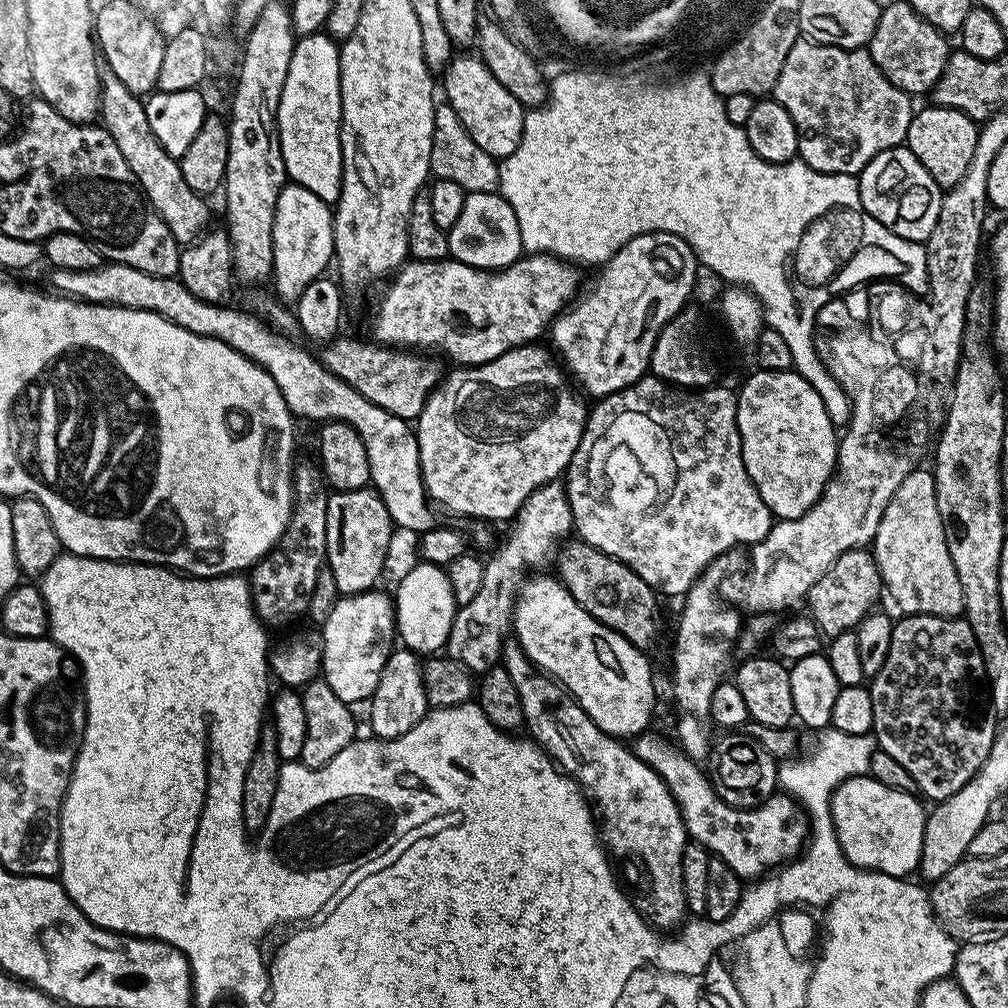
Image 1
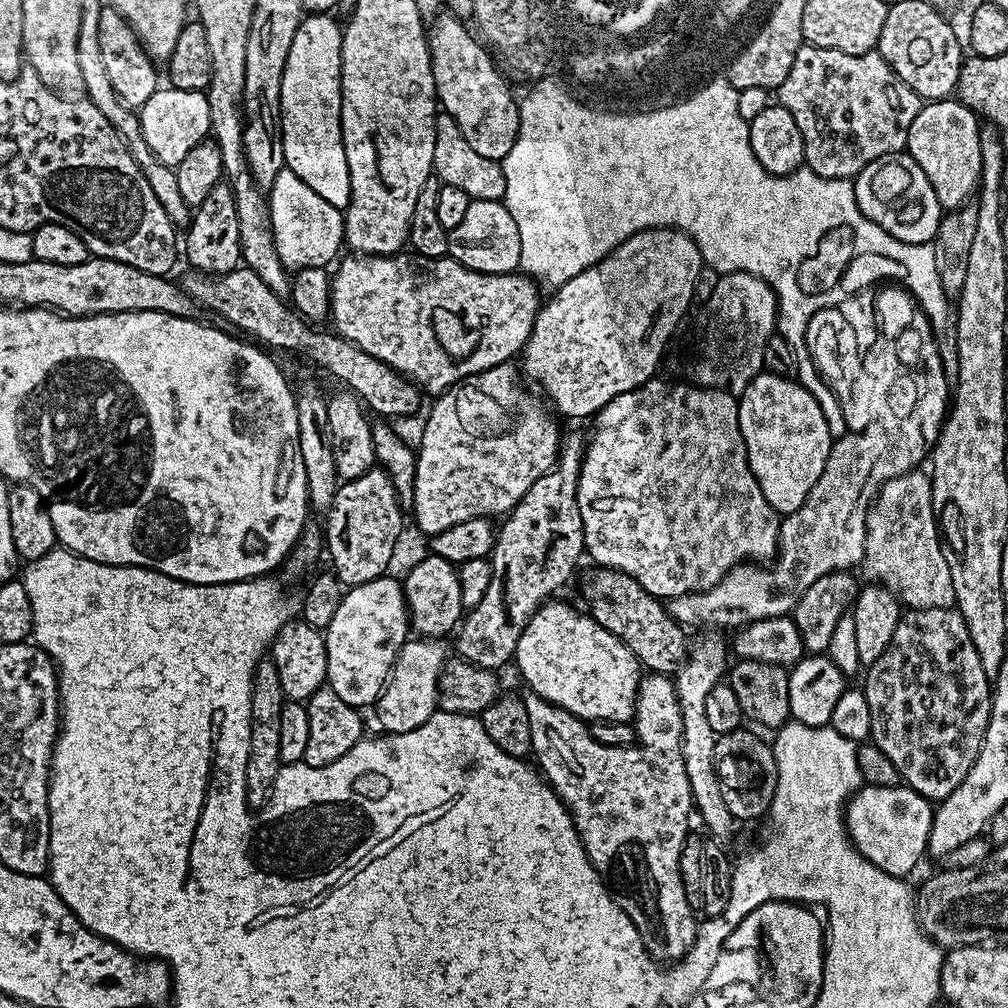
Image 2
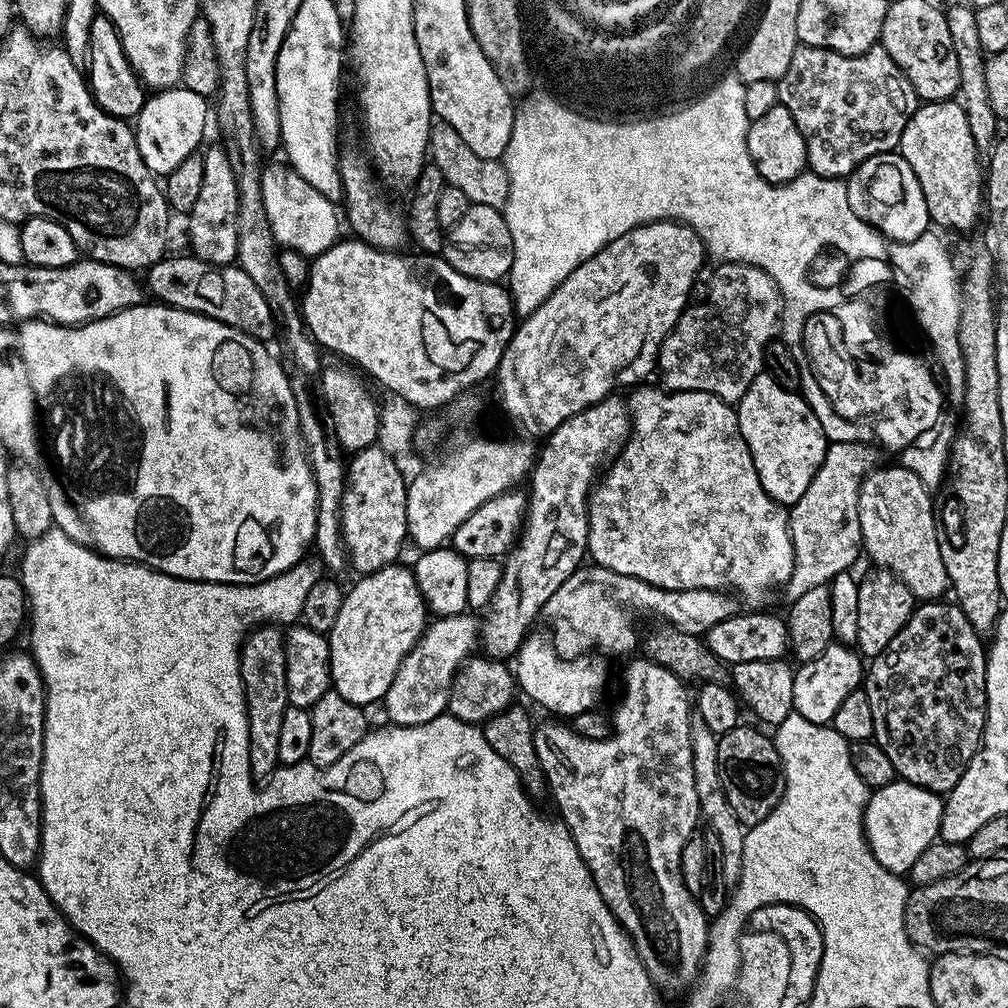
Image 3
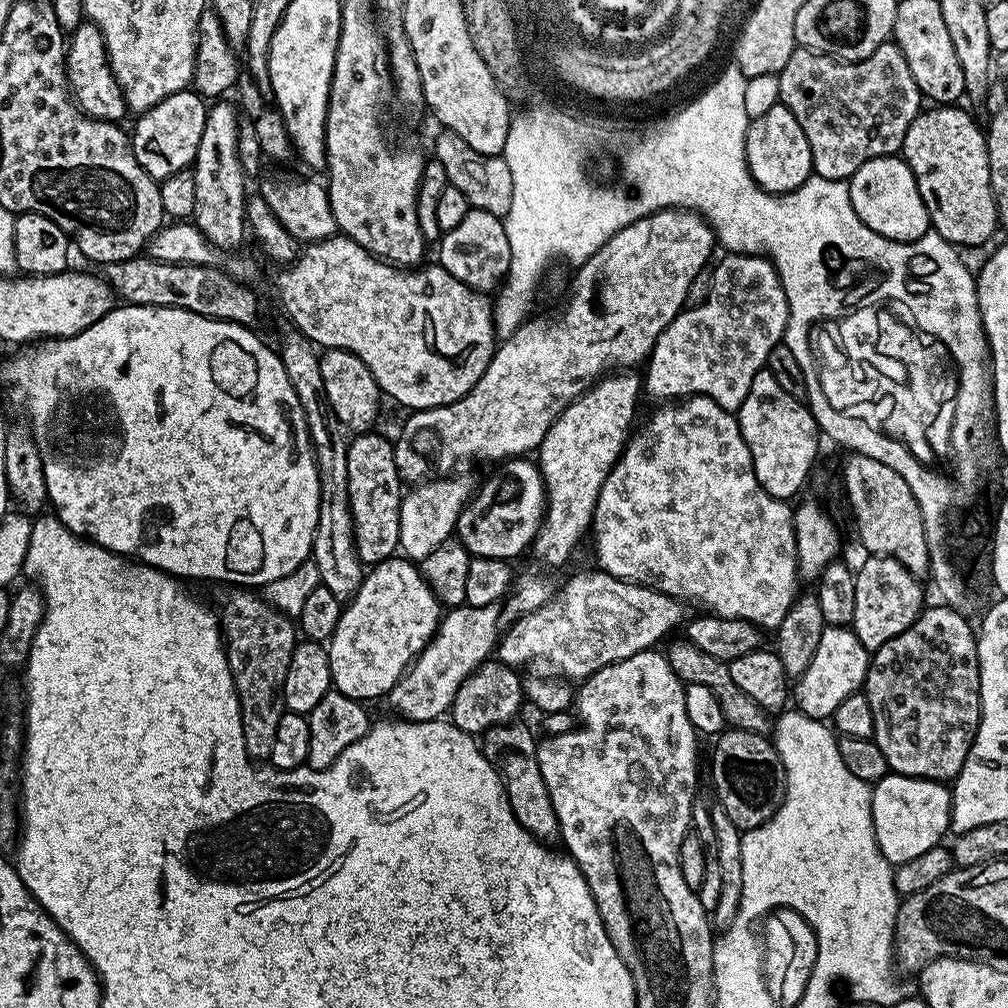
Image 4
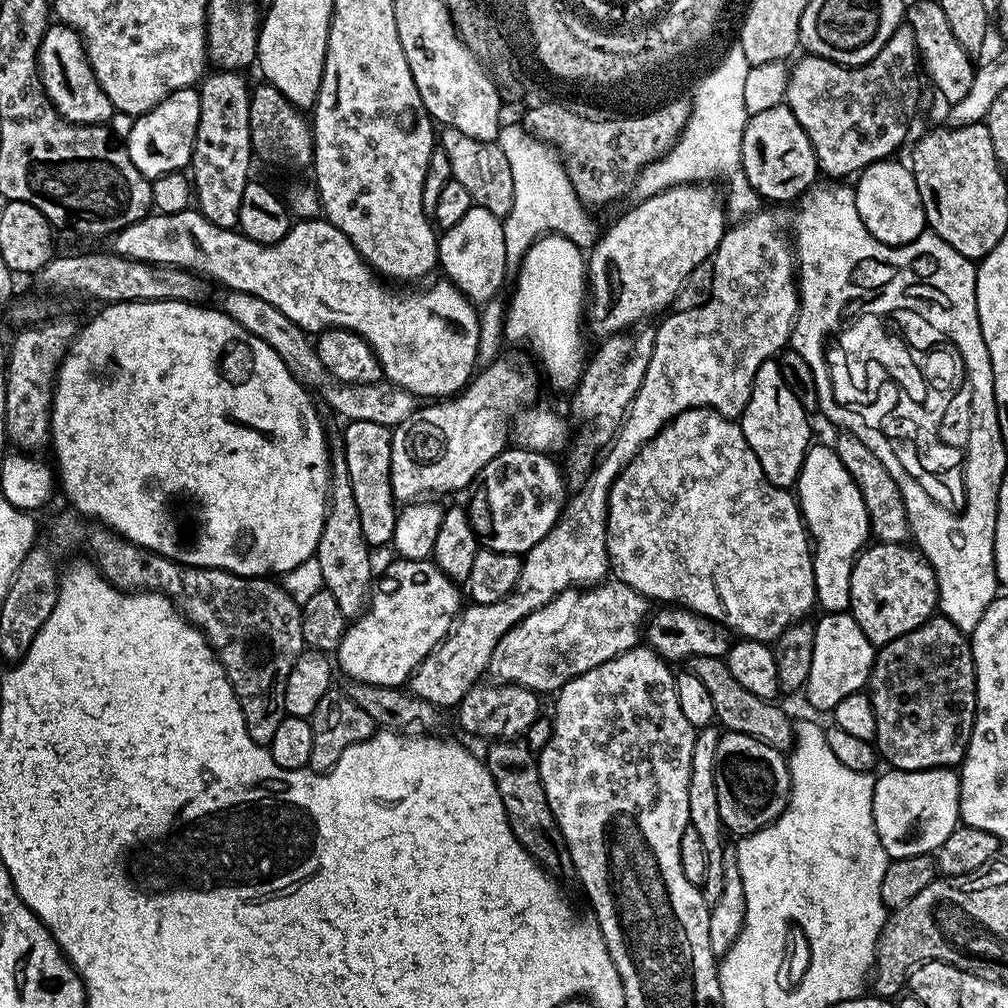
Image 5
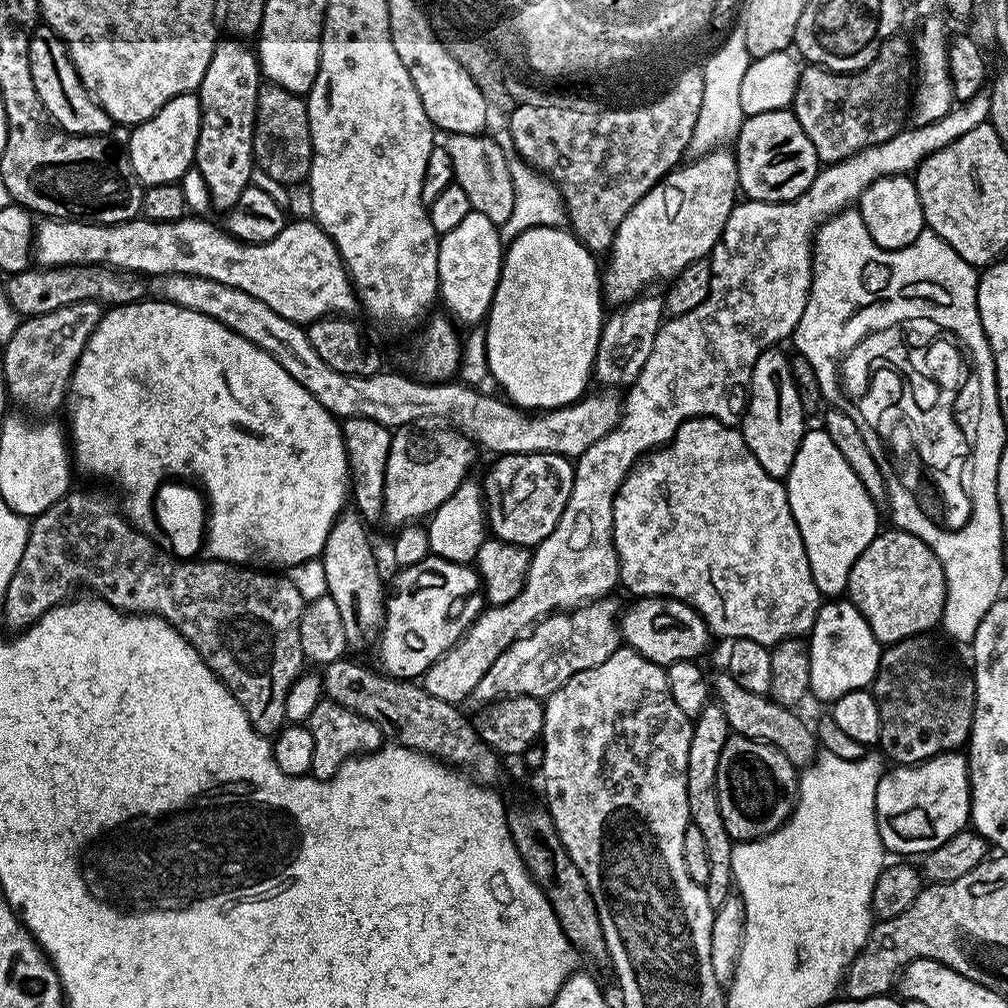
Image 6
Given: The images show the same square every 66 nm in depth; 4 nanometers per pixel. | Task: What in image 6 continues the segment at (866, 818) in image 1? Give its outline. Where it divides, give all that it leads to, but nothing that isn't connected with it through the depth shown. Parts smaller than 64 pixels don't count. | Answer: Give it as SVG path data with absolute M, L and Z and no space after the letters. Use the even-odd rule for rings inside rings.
M959 751L943 752L933 760L923 760L915 766L896 766L885 771L876 791L876 821L878 834L889 853L905 852L905 857L916 858L942 846L954 834L965 831L972 810L972 789L968 787L968 762Z

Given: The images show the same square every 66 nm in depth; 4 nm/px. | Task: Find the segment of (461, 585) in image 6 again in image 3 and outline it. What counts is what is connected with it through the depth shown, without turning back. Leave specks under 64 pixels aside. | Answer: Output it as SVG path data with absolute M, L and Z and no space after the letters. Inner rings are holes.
M387 564L382 570L361 575L357 579L360 581L345 591L338 622L327 633L331 687L346 702L369 706L375 700L383 701L394 674L398 674L398 666L429 623L430 613L424 606L413 569L402 565Z

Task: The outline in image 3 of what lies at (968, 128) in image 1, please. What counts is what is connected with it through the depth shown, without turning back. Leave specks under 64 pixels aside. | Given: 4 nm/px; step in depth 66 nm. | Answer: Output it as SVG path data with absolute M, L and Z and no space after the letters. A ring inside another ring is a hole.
M955 99L921 103L910 122L906 122L906 130L902 130L898 151L906 162L910 162L910 170L914 170L918 186L922 186L928 219L933 225L957 228L960 232L975 226L986 204L986 176L974 134L970 134L970 122L966 122L963 104Z

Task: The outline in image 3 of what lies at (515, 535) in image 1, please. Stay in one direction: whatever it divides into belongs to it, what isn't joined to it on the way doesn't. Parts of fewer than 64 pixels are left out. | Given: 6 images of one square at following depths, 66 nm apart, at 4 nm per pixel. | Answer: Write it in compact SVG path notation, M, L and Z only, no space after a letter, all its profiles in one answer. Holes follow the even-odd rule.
M616 394L610 395L605 400L599 400L594 406L566 418L566 422L562 422L552 432L548 433L543 441L543 444L545 443L544 448L542 444L539 449L536 463L530 473L532 485L526 488L528 510L524 517L524 523L518 533L518 539L513 543L507 555L503 557L502 582L498 582L498 590L494 590L494 596L483 613L483 616L485 615L484 620L482 616L478 624L479 651L483 655L489 656L491 660L507 661L509 658L515 657L516 653L520 651L520 645L523 643L525 636L529 633L530 628L528 626L535 620L536 615L539 617L543 613L544 603L552 597L554 590L558 590L558 586L562 586L562 582L566 582L566 578L570 578L570 574L574 574L576 569L585 563L588 551L588 497L594 487L594 481L597 479L598 473L605 467L606 462L611 461L616 453L620 451L625 441L628 440L629 432L632 431L632 415L628 412L628 405L623 399L619 400L618 397L619 395Z

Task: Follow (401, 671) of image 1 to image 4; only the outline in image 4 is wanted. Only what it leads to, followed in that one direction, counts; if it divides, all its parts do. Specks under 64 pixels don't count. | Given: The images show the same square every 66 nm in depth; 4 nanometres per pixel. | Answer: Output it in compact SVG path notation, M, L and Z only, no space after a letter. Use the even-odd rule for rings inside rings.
M452 606L443 613L432 640L408 667L408 671L388 693L386 700L405 720L438 720L451 709L454 694L475 668L493 655L502 635L500 611L496 606L469 608Z

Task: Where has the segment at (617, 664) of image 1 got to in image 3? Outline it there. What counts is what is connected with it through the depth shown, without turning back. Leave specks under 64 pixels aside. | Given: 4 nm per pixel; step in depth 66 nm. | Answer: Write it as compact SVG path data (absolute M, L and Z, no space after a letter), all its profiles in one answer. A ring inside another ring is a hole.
M528 634L525 636L523 643L520 645L520 651L516 653L514 657L514 675L516 678L516 683L518 685L519 691L521 693L525 692L526 695L529 696L530 699L533 700L536 704L541 704L542 707L545 708L548 712L553 712L553 717L556 718L564 718L560 716L580 716L583 712L588 712L592 707L595 706L596 703L600 700L600 695L604 692L604 687L608 684L608 668L603 664L600 660L591 660L588 656L580 656L577 660L563 660L562 657L556 656L556 652L552 649L552 644L547 640L544 636L534 636L534 634Z

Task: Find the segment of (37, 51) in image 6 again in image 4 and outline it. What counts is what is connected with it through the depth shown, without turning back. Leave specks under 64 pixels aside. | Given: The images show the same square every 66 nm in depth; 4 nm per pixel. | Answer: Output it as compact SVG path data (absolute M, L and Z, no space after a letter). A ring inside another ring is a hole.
M82 22L70 34L66 44L66 75L70 95L84 115L91 116L93 120L123 121L124 112L129 111L129 106L108 64L108 51L96 24Z

